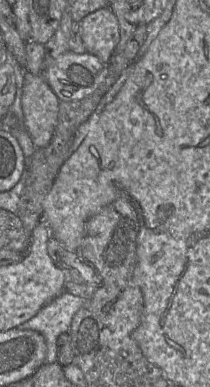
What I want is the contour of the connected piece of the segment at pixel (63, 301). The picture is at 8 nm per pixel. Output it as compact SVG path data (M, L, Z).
M63 291L33 318L17 327L34 330L43 335L47 345L45 364L58 362L57 339L61 334L69 331L74 315L85 301L81 297Z

